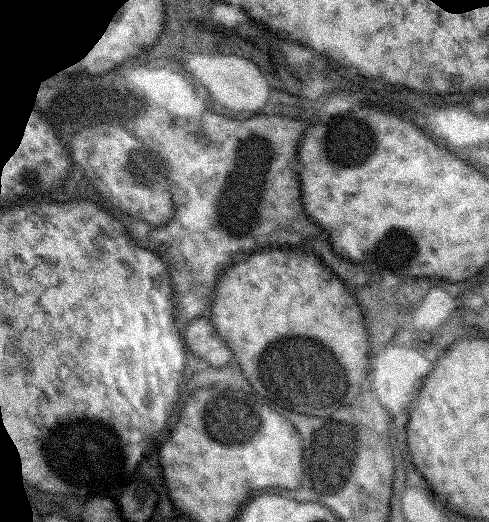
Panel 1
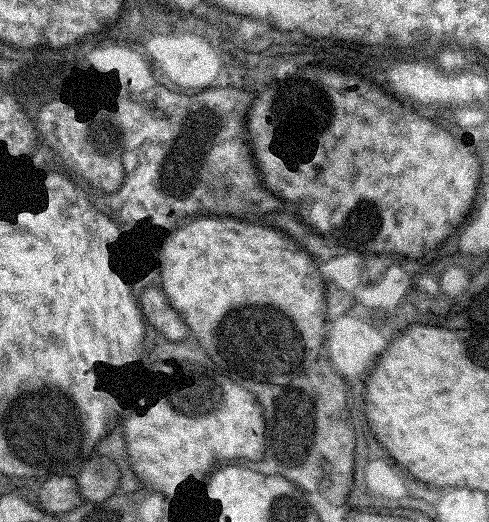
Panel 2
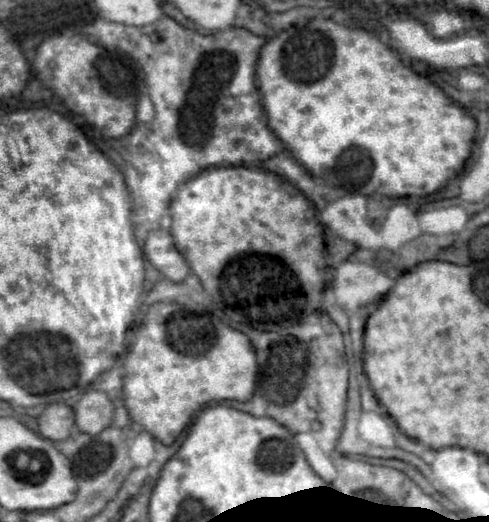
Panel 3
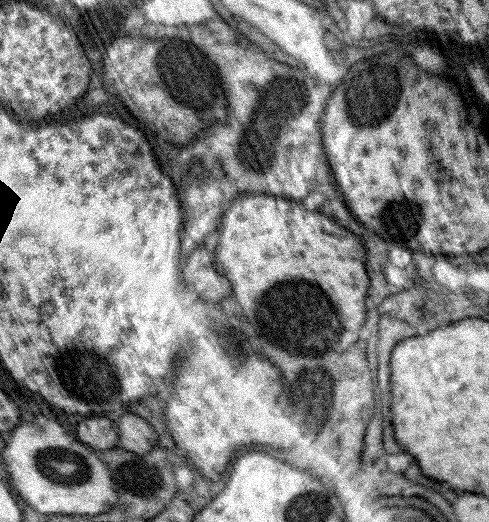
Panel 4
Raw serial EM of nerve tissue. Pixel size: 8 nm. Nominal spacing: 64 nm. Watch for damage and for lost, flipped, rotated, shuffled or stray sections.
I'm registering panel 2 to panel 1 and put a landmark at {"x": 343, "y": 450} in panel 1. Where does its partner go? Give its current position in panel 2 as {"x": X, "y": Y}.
{"x": 305, "y": 420}

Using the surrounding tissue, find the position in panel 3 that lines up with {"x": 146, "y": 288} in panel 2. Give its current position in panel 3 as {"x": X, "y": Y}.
{"x": 154, "y": 231}

